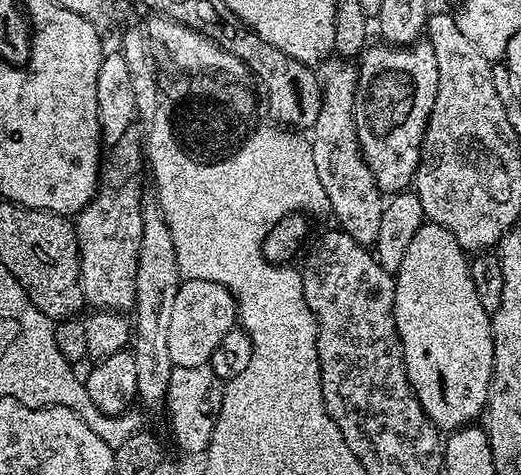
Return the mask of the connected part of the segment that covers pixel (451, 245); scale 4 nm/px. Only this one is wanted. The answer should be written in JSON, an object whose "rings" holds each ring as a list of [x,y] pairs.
{"rings":[[[425,223],[413,235],[413,240],[409,243],[409,248],[405,251],[405,259],[401,262],[395,278],[395,326],[401,339],[403,348],[403,362],[407,368],[407,378],[411,384],[411,390],[415,393],[415,398],[421,403],[428,419],[435,424],[435,428],[440,431],[454,431],[461,429],[465,425],[470,425],[476,420],[475,416],[482,414],[487,407],[487,392],[491,386],[491,368],[493,367],[493,335],[491,334],[491,314],[481,307],[481,299],[477,299],[477,287],[473,287],[471,278],[471,267],[468,254],[459,246],[457,239],[445,231],[445,227]]]}

